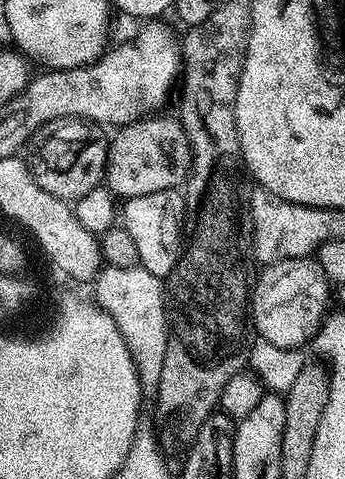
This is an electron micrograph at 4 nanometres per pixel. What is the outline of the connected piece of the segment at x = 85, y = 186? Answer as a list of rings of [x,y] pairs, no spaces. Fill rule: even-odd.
[[[57,119],[43,125],[28,141],[28,166],[34,182],[52,197],[73,201],[92,193],[103,182],[106,173],[108,135],[101,126],[84,119]]]

